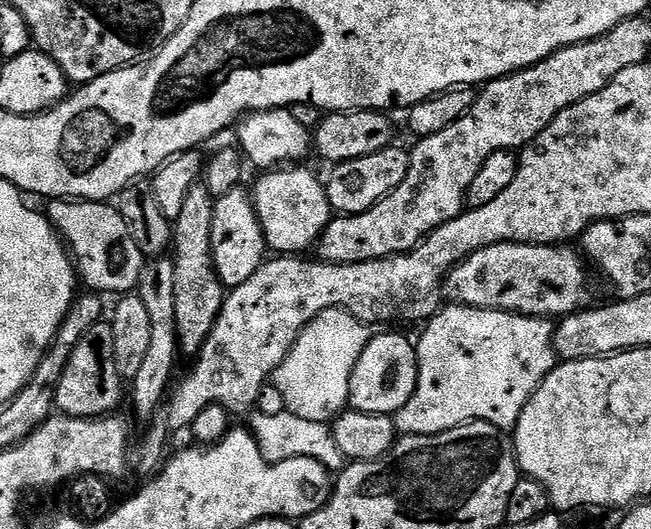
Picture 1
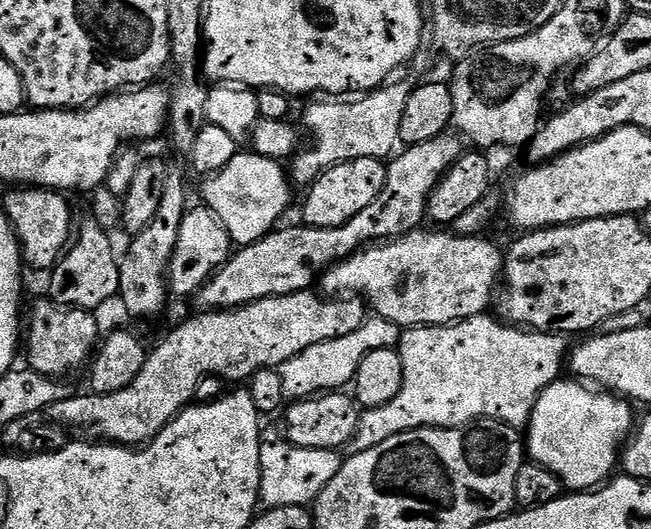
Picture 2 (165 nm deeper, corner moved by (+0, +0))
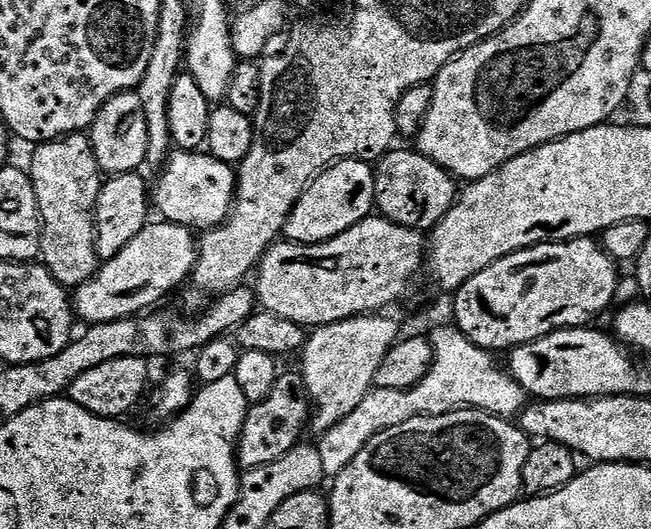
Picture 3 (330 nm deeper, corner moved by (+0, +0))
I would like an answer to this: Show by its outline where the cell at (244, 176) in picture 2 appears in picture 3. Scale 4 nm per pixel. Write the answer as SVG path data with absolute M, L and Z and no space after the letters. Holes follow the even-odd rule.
M173 151L157 175L160 177L156 184L154 180L150 192L155 211L157 208L167 223L181 224L184 228L217 228L231 213L236 198L237 175L237 169L233 165L208 155L207 151Z

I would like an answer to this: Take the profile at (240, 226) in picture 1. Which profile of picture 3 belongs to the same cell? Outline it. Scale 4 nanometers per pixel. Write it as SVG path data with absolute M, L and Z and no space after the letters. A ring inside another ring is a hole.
M149 222L127 246L122 246L114 258L103 261L98 271L81 284L74 292L74 312L85 321L85 325L91 326L102 322L114 322L115 320L127 320L143 313L145 310L152 310L163 296L168 296L180 283L187 281L192 274L192 267L196 265L196 253L198 251L198 240L193 229L184 228L181 224L170 224L167 222Z

